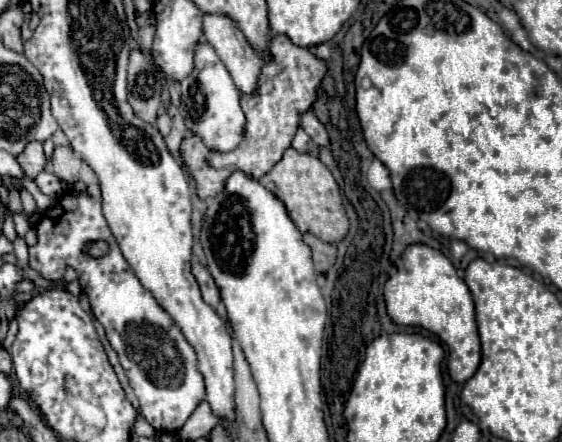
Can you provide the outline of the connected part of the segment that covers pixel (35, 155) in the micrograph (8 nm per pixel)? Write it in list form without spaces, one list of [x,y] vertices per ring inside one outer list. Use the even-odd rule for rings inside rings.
[[[34,141],[34,143],[28,143],[22,151],[22,155],[16,157],[18,165],[22,167],[24,171],[24,177],[28,179],[36,179],[36,175],[46,167],[46,159],[44,159],[44,151],[42,151],[42,143]]]

